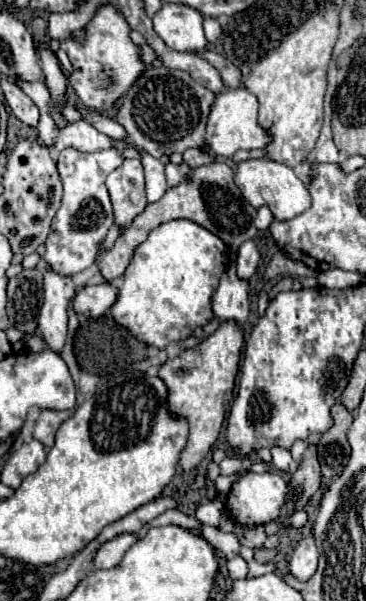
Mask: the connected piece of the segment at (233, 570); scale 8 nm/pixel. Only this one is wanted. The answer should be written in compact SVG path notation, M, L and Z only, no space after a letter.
M215 546L213 548L217 556L226 562L230 580L243 579L247 576L248 564L240 555L232 560L228 560L218 548Z

